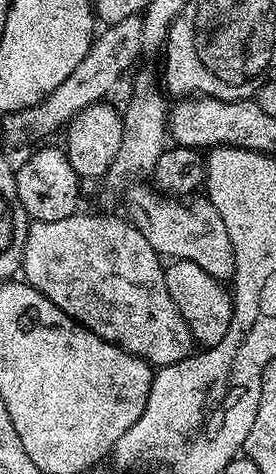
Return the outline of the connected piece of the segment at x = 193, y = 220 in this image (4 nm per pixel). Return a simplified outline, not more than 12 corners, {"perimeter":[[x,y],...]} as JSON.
{"perimeter":[[127,187],[130,223],[171,261],[233,277],[232,238],[209,200]]}

